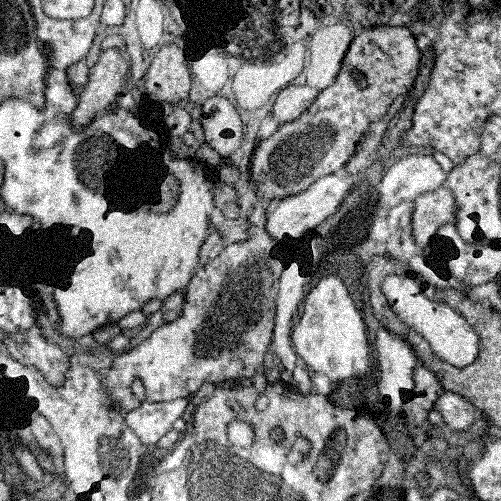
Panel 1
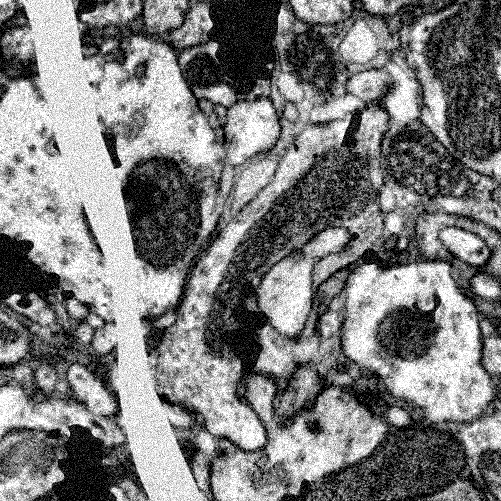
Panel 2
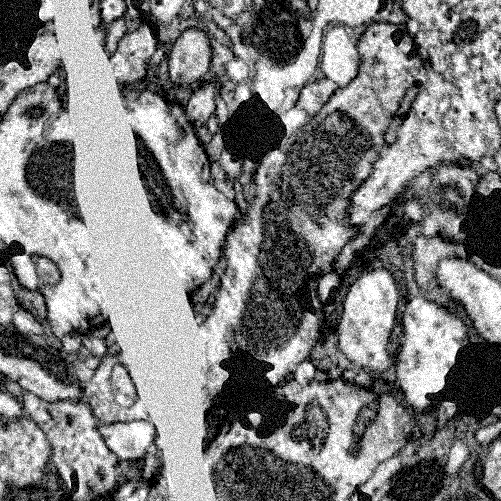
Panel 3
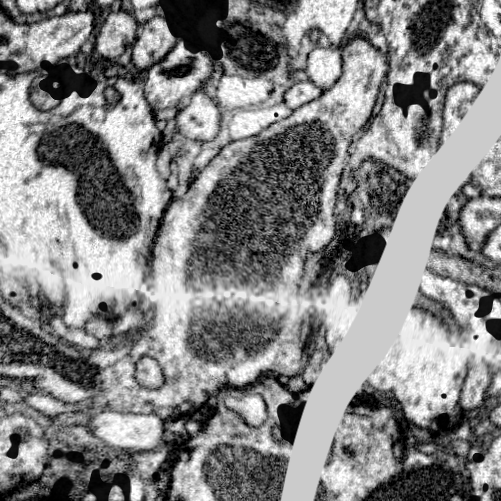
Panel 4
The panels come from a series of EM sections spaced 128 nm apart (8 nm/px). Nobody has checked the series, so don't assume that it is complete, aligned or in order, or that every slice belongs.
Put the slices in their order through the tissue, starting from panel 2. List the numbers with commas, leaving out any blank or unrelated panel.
2, 4, 3, 1

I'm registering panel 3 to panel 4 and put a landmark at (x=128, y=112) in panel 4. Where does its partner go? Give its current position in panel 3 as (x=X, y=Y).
(x=173, y=117)

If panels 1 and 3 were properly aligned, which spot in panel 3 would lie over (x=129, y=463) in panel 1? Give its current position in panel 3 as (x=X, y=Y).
(x=114, y=478)

